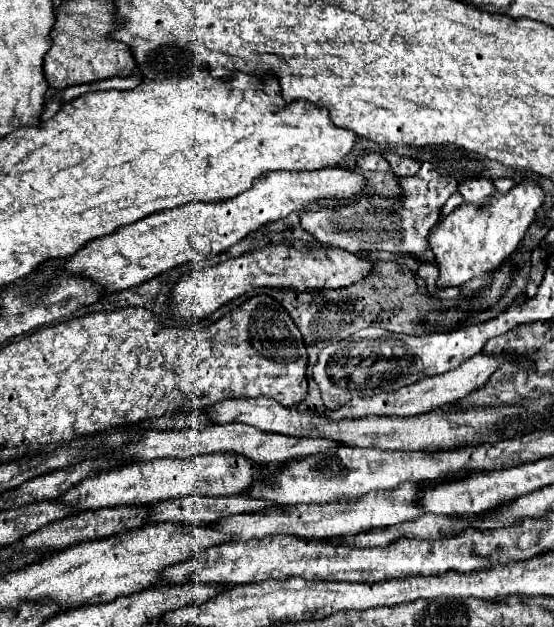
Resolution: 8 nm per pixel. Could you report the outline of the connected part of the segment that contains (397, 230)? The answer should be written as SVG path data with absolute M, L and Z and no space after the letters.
M423 163L417 175L399 177L405 191L405 207L397 207L395 201L385 197L375 197L373 201L359 201L337 207L317 207L301 213L301 225L317 241L349 253L369 253L375 249L393 253L413 253L421 261L433 261L433 251L429 249L427 237L433 225L439 221L439 211L443 203L457 191L457 181L453 177L439 175L431 163Z

